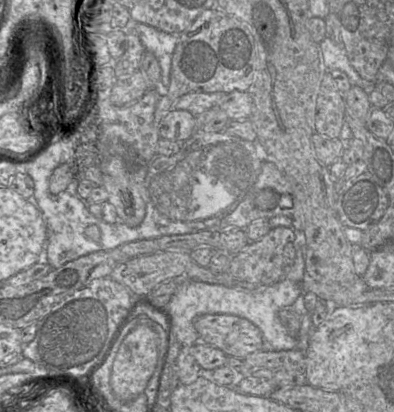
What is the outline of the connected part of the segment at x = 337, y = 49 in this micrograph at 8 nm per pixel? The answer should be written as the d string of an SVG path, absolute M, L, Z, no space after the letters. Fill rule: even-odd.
M326 37L319 43L319 48L325 69L340 70L344 72L348 76L352 85L365 89L369 94L371 91L371 84L374 83L369 83L360 77L350 64L342 44L336 44L329 37Z

